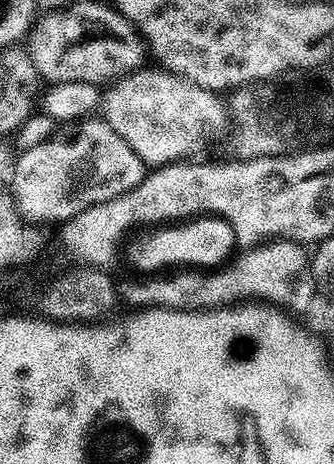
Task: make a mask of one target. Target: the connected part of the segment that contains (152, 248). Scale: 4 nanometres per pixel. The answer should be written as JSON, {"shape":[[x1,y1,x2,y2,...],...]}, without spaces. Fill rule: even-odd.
{"shape":[[207,212,177,223,159,222,148,231,148,239,140,250,140,274,144,276,153,272,164,272,169,268,187,268,189,271,201,273,221,270,233,257,234,251,240,248,239,244,242,244,236,228,219,215],[172,249,180,250,180,254,168,254]]}

